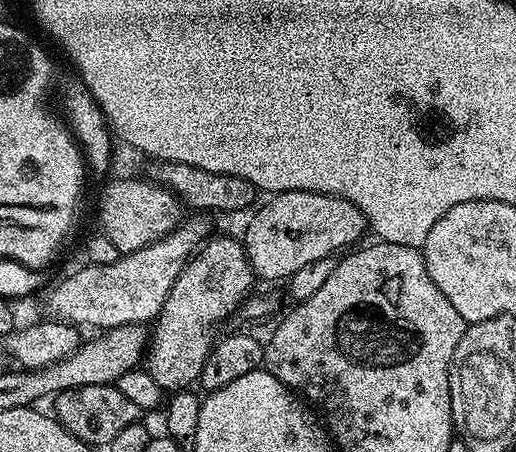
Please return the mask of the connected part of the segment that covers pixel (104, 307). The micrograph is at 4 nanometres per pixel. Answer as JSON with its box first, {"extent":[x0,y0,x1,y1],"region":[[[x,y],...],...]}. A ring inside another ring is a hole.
{"extent":[48,216,209,332],"region":[[[204,216],[192,217],[196,218],[181,221],[179,226],[170,231],[165,238],[160,238],[148,247],[139,248],[137,251],[121,256],[116,263],[111,263],[109,266],[84,264],[77,274],[70,275],[65,282],[60,282],[53,288],[52,295],[48,298],[48,310],[52,313],[49,315],[57,322],[70,322],[73,326],[81,328],[97,326],[95,329],[100,332],[113,330],[119,326],[139,326],[151,323],[159,316],[163,302],[170,295],[170,290],[178,280],[182,268],[209,237],[207,222],[209,219]]]}

